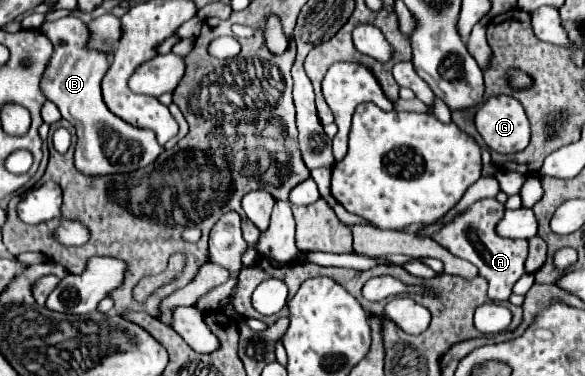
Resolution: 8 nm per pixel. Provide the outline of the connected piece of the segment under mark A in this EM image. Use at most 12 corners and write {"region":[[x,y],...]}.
{"region":[[480,199],[438,235],[478,267],[492,301],[524,275],[526,239],[502,239],[496,199]]}

